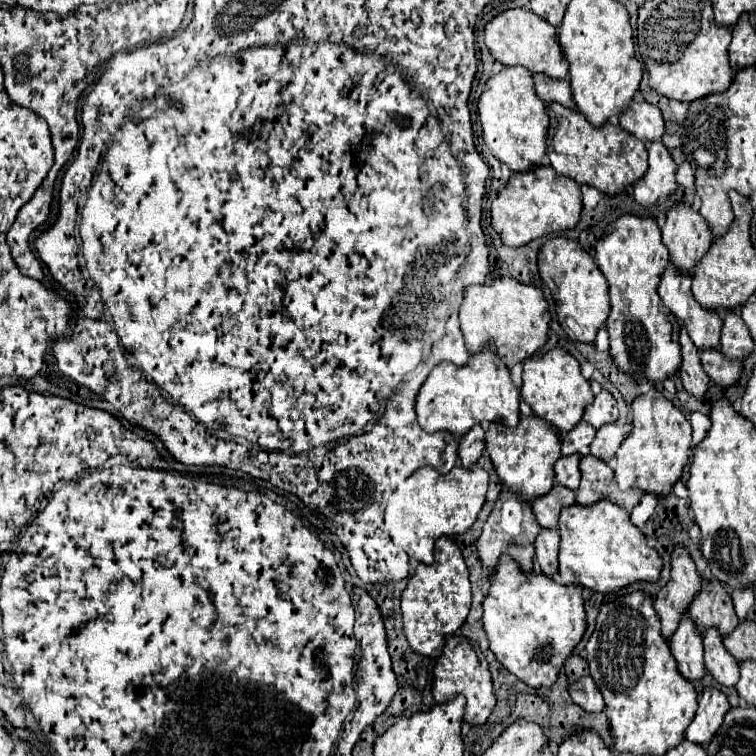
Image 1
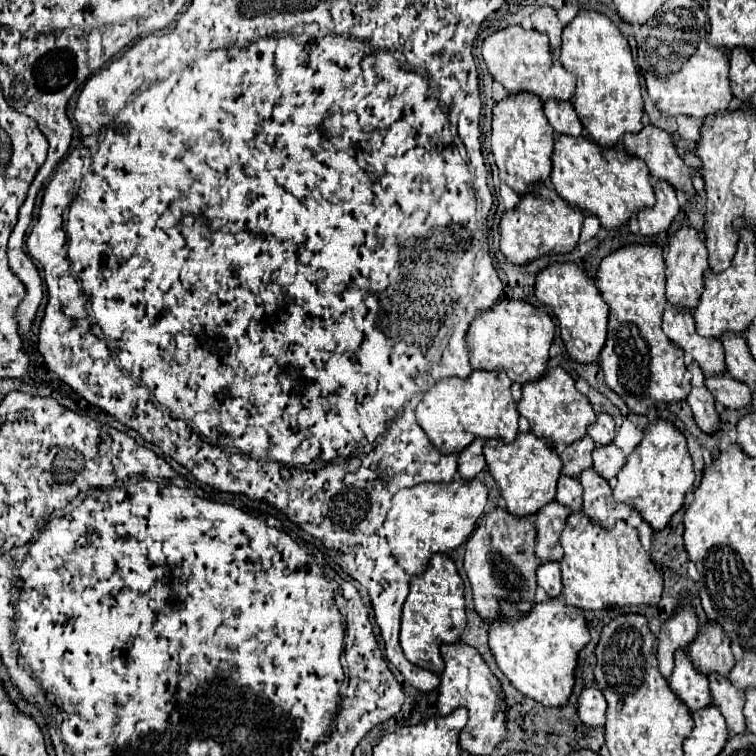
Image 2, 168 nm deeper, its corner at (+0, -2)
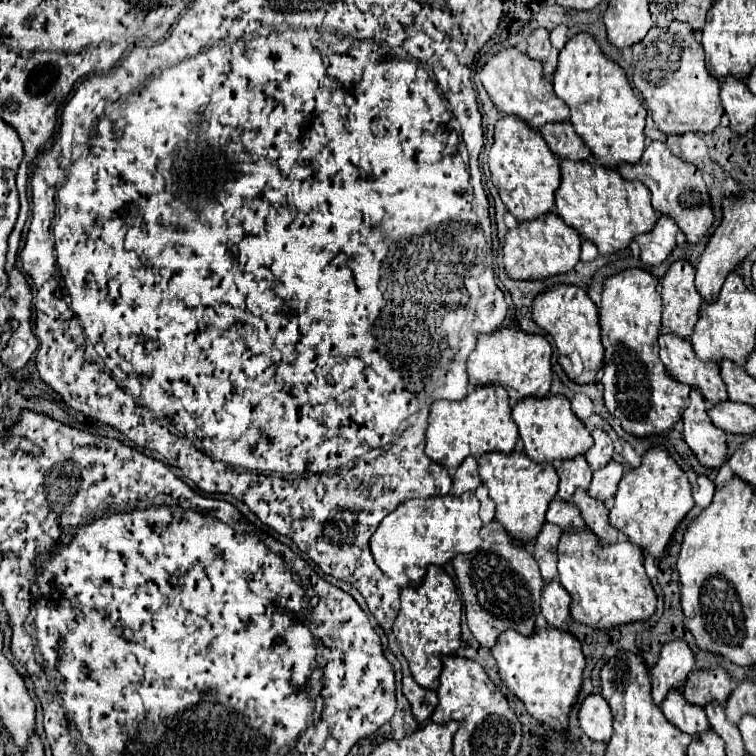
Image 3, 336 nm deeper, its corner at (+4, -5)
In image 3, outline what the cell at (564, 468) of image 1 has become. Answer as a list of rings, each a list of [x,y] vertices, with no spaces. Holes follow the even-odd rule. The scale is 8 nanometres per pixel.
[[[553,500],[547,510],[547,522],[557,524],[561,530],[585,530],[585,522],[579,516],[575,504]]]

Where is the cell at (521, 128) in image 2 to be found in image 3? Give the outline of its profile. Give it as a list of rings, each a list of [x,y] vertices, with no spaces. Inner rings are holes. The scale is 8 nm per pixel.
[[[503,116],[497,122],[495,128],[495,142],[489,150],[489,170],[491,170],[491,182],[499,192],[499,198],[503,200],[505,208],[519,220],[535,220],[539,216],[545,216],[553,210],[555,204],[555,190],[561,184],[559,174],[559,158],[547,150],[547,144],[543,142],[541,134],[535,130],[527,130],[517,118]]]

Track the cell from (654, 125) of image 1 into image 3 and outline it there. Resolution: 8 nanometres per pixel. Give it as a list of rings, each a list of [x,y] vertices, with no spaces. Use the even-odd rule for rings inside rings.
[[[651,142],[639,166],[619,166],[619,174],[625,180],[643,182],[653,196],[653,208],[659,214],[673,218],[689,244],[697,244],[709,232],[715,216],[711,208],[709,188],[703,182],[701,170],[695,164],[683,162],[675,154],[671,154],[671,150],[663,142]]]

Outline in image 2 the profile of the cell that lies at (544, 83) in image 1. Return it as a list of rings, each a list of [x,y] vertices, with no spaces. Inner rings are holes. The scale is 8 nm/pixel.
[[[547,99],[545,105],[545,117],[549,119],[551,127],[557,133],[567,133],[567,135],[583,135],[583,125],[577,117],[575,107],[571,101],[559,101],[559,99]]]

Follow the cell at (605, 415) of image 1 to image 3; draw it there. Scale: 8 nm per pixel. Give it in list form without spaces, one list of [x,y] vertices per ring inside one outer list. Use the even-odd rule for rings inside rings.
[[[601,428],[593,430],[591,436],[593,436],[595,444],[593,444],[593,448],[585,454],[585,460],[589,462],[589,468],[595,472],[595,470],[603,468],[605,464],[609,464],[609,462],[613,460],[613,442],[611,442],[611,438],[607,436],[607,432],[601,430]]]

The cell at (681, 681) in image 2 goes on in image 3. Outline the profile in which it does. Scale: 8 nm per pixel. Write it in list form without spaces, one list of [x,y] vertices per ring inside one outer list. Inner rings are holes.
[[[681,690],[669,692],[667,700],[661,704],[661,712],[667,722],[671,722],[675,728],[689,736],[709,730],[705,710],[701,706],[687,706],[687,702],[683,702]]]

